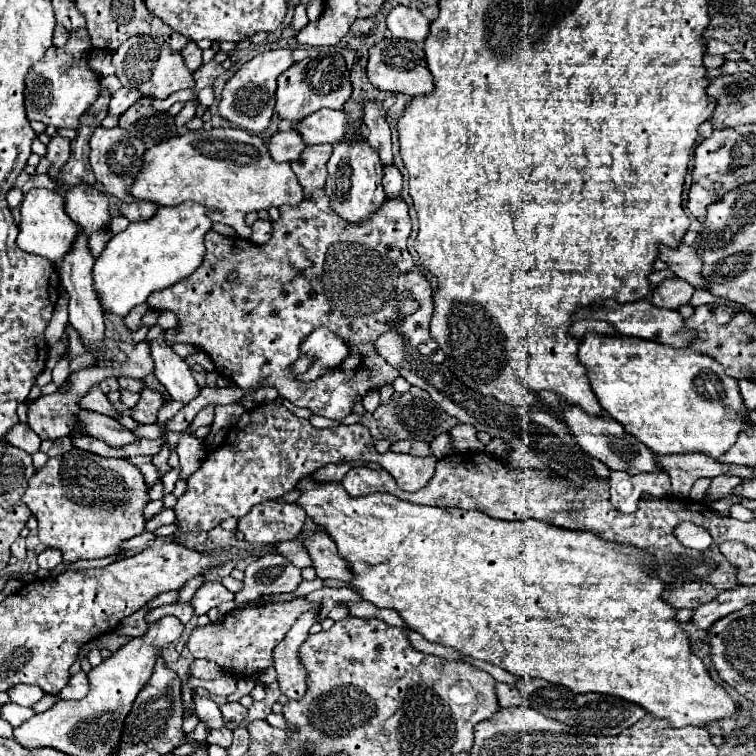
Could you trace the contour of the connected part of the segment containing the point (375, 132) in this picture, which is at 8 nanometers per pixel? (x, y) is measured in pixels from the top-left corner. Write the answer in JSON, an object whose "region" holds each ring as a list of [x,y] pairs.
{"region":[[[366,102],[364,106],[364,126],[368,128],[368,144],[378,152],[382,166],[392,166],[392,142],[390,128],[386,118],[382,116],[382,108],[376,102]]]}

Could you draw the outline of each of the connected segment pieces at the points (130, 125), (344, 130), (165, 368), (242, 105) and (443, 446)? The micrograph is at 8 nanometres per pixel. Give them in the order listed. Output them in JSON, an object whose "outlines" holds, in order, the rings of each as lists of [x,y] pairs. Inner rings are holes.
{"outlines":[[[[144,98],[142,104],[130,106],[126,114],[120,116],[120,128],[140,138],[148,148],[166,142],[178,134],[174,118],[168,112],[156,112],[152,108],[152,98]]],[[[318,110],[314,116],[306,116],[302,124],[294,126],[302,132],[306,144],[336,144],[346,134],[362,128],[362,118],[350,118],[344,110]]],[[[152,326],[146,340],[152,344],[154,354],[154,376],[168,390],[170,398],[188,404],[200,394],[200,386],[192,376],[190,366],[180,358],[166,342],[164,330],[160,326]]],[[[284,48],[282,50],[266,50],[258,56],[254,56],[250,62],[242,64],[240,70],[226,82],[226,86],[222,90],[222,100],[218,106],[220,116],[238,128],[244,128],[252,134],[262,134],[268,128],[272,114],[274,114],[276,80],[292,64],[294,64],[292,50],[284,50]]],[[[442,434],[442,436],[436,436],[432,442],[430,442],[430,450],[432,450],[432,456],[446,456],[452,452],[452,444],[450,444],[450,438],[448,434]]]]}

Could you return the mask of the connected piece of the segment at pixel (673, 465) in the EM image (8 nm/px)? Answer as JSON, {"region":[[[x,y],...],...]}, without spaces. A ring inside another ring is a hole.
{"region":[[[658,456],[658,462],[662,468],[666,468],[676,498],[688,498],[690,488],[698,478],[730,474],[740,476],[742,480],[750,480],[754,472],[754,468],[722,464],[718,460],[710,460],[710,456]]]}

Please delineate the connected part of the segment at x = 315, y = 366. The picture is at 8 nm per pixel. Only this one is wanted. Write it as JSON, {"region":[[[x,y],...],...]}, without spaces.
{"region":[[[318,328],[304,338],[304,342],[300,344],[300,354],[312,360],[310,368],[300,374],[300,380],[308,382],[318,378],[326,368],[338,366],[346,358],[346,346],[342,344],[342,340],[332,336],[328,328]]]}

